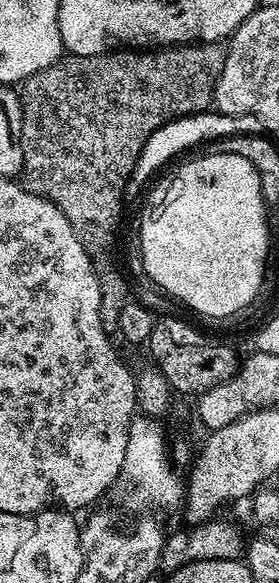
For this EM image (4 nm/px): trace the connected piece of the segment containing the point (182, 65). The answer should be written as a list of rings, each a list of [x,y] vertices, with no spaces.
[[[198,42],[164,48],[118,48],[108,54],[79,56],[66,53],[55,64],[35,72],[20,83],[23,185],[33,194],[51,200],[71,220],[79,244],[93,261],[99,280],[99,320],[110,336],[119,331],[119,315],[131,300],[129,282],[113,263],[113,245],[121,222],[125,189],[151,136],[166,122],[188,114],[204,114],[214,105],[216,82],[223,72],[226,47],[219,42]]]

